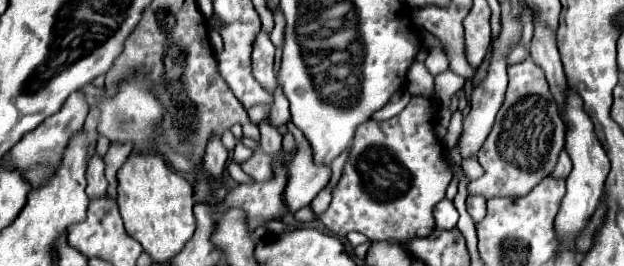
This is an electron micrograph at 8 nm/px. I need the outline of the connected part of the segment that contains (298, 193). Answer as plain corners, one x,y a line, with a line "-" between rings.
288,123
288,131
296,139
296,155
288,165
288,185
284,191
284,203
288,211
298,211
330,183
332,171
330,167
322,167
312,159
312,147
304,133
300,133
292,123

